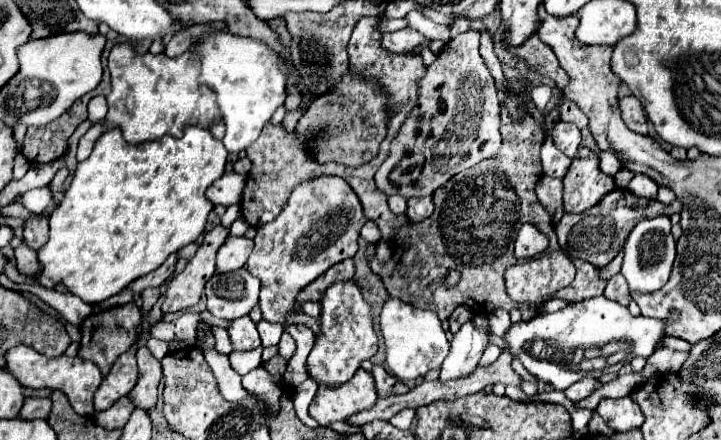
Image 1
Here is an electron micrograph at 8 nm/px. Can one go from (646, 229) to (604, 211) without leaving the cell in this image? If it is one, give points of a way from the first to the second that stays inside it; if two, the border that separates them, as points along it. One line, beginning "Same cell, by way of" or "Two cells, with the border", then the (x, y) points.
Two cells, with the border (622, 250), (622, 247), (625, 245), (626, 239), (629, 237), (631, 230), (633, 230), (633, 228), (641, 220), (651, 219), (662, 215), (669, 217)

